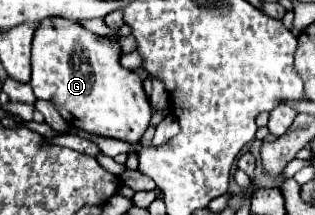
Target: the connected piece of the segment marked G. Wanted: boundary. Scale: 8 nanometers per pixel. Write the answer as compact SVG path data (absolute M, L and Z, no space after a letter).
M48 17L38 23L32 41L32 79L30 79L32 91L38 99L52 101L58 113L64 117L64 121L70 123L72 127L122 141L140 141L150 125L152 105L142 89L142 79L130 69L122 67L120 57L122 49L116 39L94 35L72 19Z

